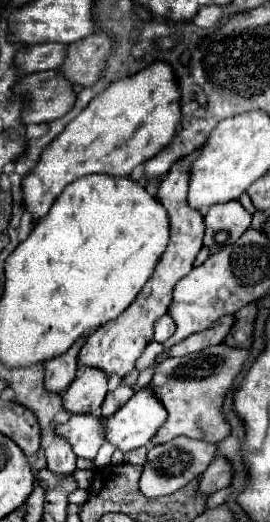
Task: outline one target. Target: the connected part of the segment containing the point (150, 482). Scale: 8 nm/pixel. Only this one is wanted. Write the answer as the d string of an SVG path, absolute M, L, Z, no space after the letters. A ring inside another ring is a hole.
M177 436L175 440L163 444L163 446L161 444L149 446L149 454L147 454L147 462L143 466L139 488L149 498L173 494L179 488L183 488L185 484L189 484L191 480L199 478L207 470L207 466L215 460L215 456L217 456L217 444L211 444L207 440L193 440L187 436Z

